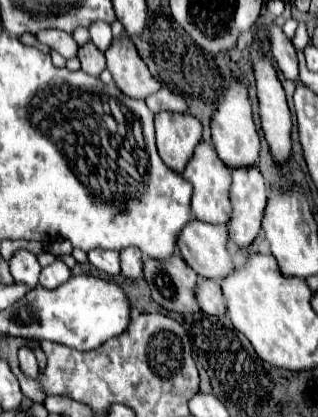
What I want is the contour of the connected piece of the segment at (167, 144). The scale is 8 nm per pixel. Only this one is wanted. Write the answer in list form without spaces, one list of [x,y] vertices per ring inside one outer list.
[[[162,111],[156,115],[156,145],[162,161],[182,173],[190,161],[196,143],[202,137],[202,125],[188,113]]]

